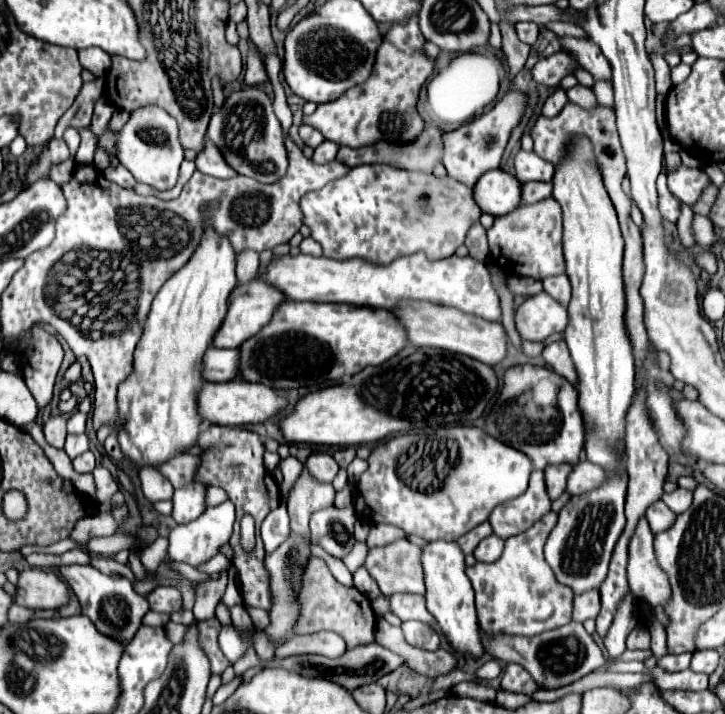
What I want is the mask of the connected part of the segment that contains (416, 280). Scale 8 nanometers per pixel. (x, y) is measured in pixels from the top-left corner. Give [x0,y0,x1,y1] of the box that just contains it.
[258,253,500,321]

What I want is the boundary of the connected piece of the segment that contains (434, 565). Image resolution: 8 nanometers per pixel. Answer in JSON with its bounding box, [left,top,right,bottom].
[422,541,484,659]

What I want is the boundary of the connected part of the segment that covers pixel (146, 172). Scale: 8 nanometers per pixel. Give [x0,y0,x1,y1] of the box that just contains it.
[118,105,184,191]

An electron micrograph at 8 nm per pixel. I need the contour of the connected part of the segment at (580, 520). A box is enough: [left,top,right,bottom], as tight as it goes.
[544,479,626,595]

